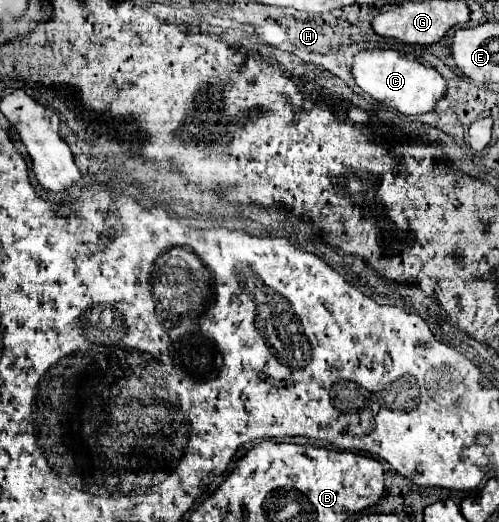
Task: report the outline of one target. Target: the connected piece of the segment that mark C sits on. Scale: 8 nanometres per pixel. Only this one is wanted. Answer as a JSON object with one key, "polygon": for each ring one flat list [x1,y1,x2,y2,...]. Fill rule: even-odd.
{"polygon":[[394,49,361,50,355,56,353,78,363,92,373,96,381,104,399,110,405,116,431,112,447,92,447,82,435,68,417,60,407,60,405,54]]}

